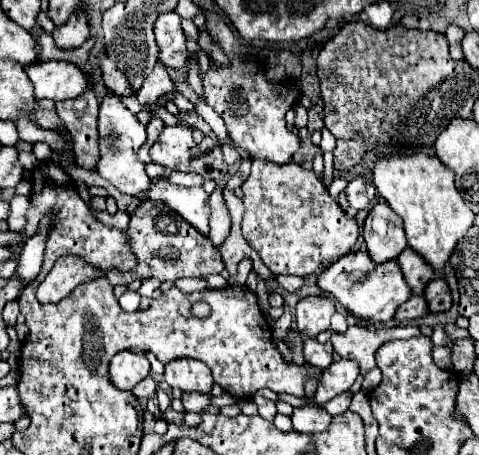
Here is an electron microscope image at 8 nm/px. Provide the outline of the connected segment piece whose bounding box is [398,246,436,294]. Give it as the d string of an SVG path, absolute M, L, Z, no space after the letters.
M410 246L404 248L404 252L398 256L398 262L414 294L422 294L424 286L436 276L436 270L430 268L430 264L424 264L424 258Z

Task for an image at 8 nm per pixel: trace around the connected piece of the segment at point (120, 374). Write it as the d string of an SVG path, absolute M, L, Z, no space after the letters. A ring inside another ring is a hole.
M122 350L110 360L110 380L120 390L132 390L150 374L150 364L144 354Z

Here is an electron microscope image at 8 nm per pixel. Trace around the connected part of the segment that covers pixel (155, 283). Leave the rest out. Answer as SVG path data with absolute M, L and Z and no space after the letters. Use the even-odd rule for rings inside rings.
M149 278L142 281L138 293L142 297L151 297L154 290L159 289L161 282L157 278Z

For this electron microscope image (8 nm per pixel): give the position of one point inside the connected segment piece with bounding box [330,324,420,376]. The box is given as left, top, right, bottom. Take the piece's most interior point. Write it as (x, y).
(357, 343)

